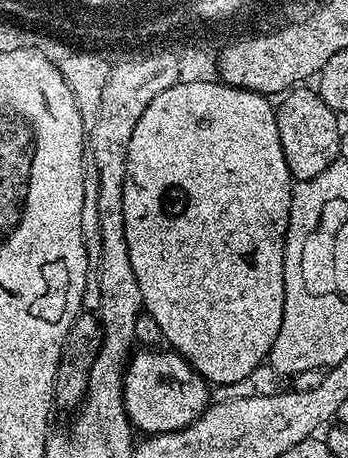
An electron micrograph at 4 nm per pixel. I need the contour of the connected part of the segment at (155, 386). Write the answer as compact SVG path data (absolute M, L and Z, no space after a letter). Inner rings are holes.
M149 347L145 353L134 352L129 358L128 366L123 374L123 388L125 390L125 413L133 423L134 430L142 434L170 433L187 427L195 418L201 416L210 404L210 386L201 378L182 357L172 351L157 353L156 348Z

